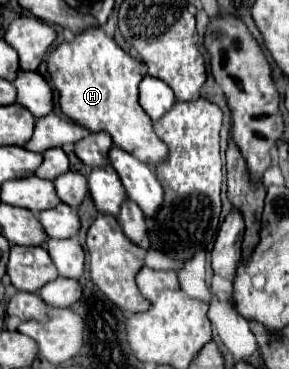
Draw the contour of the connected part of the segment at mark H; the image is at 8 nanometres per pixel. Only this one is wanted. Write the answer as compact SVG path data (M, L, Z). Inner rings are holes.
M88 27L82 29L72 41L60 43L54 51L48 53L46 59L48 75L52 81L52 87L58 91L58 103L66 117L78 121L80 125L88 127L90 131L106 131L112 137L112 143L130 155L138 157L144 163L156 165L162 159L166 159L166 145L156 137L152 129L152 119L146 115L146 111L138 103L138 85L142 81L144 63L130 57L116 41L114 37L106 35L104 27Z

